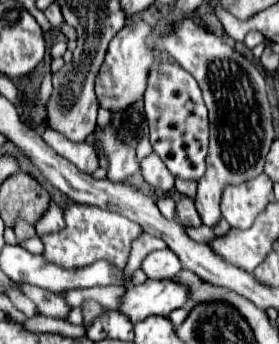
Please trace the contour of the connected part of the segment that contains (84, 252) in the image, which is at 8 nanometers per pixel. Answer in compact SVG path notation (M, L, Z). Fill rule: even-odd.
M68 204L64 208L64 220L66 228L60 232L52 234L42 234L40 240L44 244L44 260L56 266L64 266L66 270L78 270L94 264L96 260L106 260L112 266L118 266L122 270L126 266L126 260L130 256L132 242L144 232L142 226L136 222L130 222L126 216L112 212L112 210L102 210L96 206L86 206L86 204Z

